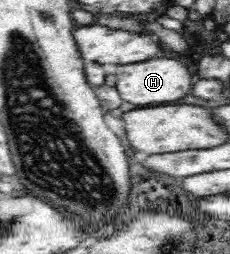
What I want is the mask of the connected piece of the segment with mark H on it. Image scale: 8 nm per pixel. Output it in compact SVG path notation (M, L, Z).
M151 59L135 65L121 65L115 67L116 88L119 90L123 102L135 105L153 105L153 103L171 103L181 99L191 91L191 73L185 65L175 59Z

